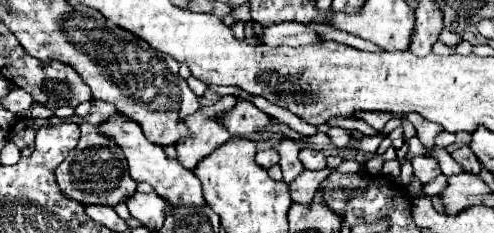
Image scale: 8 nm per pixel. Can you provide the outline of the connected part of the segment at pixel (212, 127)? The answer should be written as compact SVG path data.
M224 96L218 104L202 106L196 114L186 118L190 136L176 144L176 160L184 168L194 170L202 158L210 156L218 146L232 138L230 132L226 132L226 128L222 128L222 124L212 116L218 116L218 112L228 112L234 104L234 96Z

